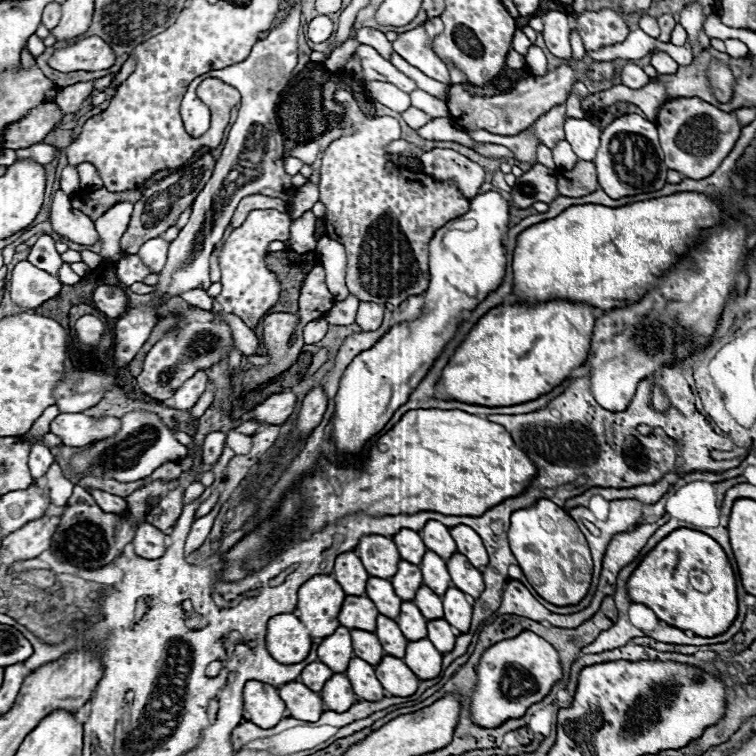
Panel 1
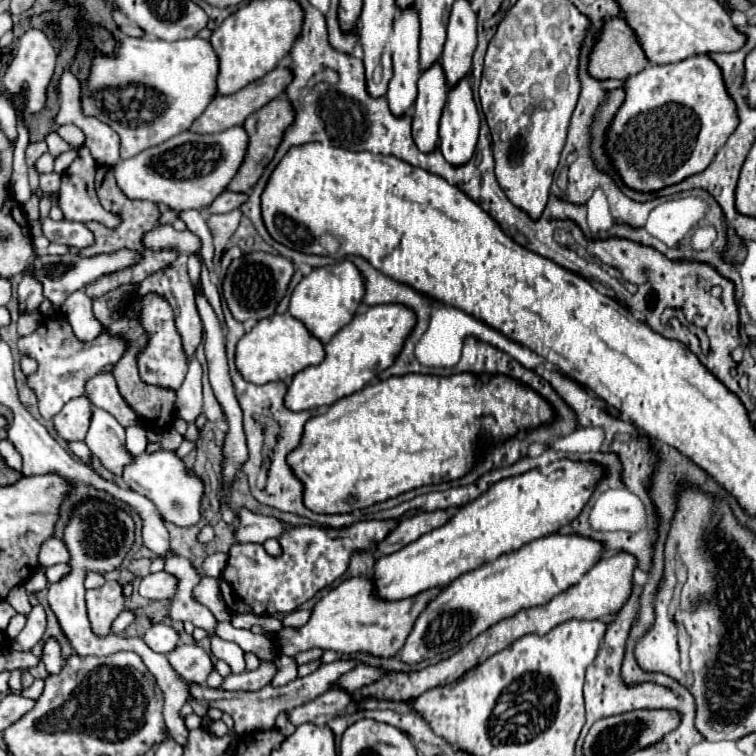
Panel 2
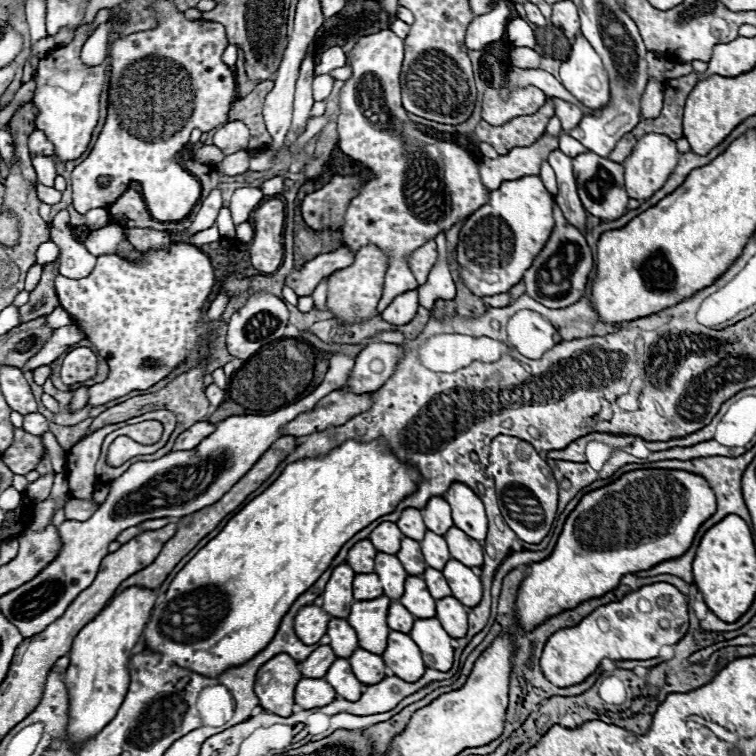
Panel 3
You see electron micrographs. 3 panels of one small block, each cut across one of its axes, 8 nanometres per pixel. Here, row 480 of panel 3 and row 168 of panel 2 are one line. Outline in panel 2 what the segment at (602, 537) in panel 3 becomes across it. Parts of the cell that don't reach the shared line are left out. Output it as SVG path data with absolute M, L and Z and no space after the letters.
M706 54L690 56L682 62L666 66L646 66L642 72L624 80L624 92L626 98L606 132L604 150L622 182L636 192L656 194L666 186L674 186L688 176L706 170L716 152L726 144L728 136L738 126L734 100L730 100L726 92L722 72L718 72L718 64L714 64L714 60Z

